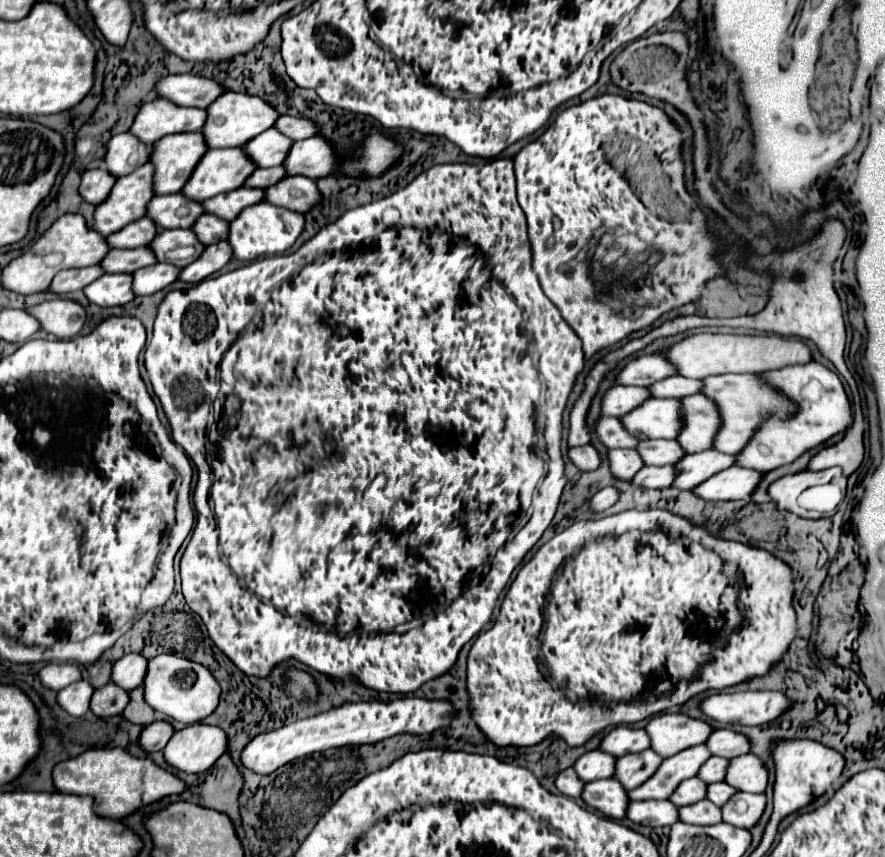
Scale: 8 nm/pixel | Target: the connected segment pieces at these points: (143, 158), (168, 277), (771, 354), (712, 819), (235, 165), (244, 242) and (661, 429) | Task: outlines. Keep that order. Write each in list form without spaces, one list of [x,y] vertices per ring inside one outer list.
[[[131,133],[115,135],[107,143],[107,155],[103,163],[115,177],[123,177],[125,173],[133,173],[139,165],[145,165],[151,159],[151,145],[139,141],[139,137]]]
[[[155,263],[133,273],[135,295],[153,295],[179,279],[179,267],[169,263]]]
[[[699,333],[683,339],[663,353],[673,361],[683,377],[703,379],[723,373],[765,373],[795,363],[809,363],[811,351],[803,341],[785,339],[779,335],[713,335]]]
[[[703,799],[695,805],[687,805],[679,809],[681,821],[683,823],[693,823],[693,825],[715,825],[721,823],[721,807],[711,805],[711,801]]]
[[[241,147],[209,149],[183,187],[183,195],[193,201],[207,201],[219,193],[243,187],[243,181],[247,181],[255,169],[257,165]]]
[[[259,203],[259,205],[251,205],[251,207],[243,209],[243,213],[235,221],[231,221],[229,243],[233,247],[235,259],[249,261],[249,259],[257,259],[261,255],[283,253],[285,249],[289,249],[295,243],[295,239],[303,231],[303,227],[305,227],[303,213],[283,209],[283,207],[277,207],[271,203]]]
[[[649,399],[621,419],[639,439],[675,439],[683,429],[683,405],[679,399]]]

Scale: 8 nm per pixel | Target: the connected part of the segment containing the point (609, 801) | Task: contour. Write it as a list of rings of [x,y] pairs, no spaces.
[[[613,779],[587,783],[583,791],[583,801],[611,819],[625,819],[627,805],[631,803],[631,799],[627,797],[627,789],[623,789],[623,785]]]

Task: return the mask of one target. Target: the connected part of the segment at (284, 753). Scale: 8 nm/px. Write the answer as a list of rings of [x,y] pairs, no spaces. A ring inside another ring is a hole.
[[[403,697],[395,701],[345,703],[337,709],[295,721],[291,725],[285,725],[281,729],[275,729],[263,735],[257,735],[243,749],[241,761],[243,761],[243,767],[249,767],[261,775],[269,775],[297,757],[305,757],[305,755],[325,751],[331,747],[377,743],[399,733],[413,733],[413,735],[433,733],[435,729],[447,727],[453,715],[455,715],[455,709],[449,701],[429,701],[429,699],[419,699],[419,697]]]

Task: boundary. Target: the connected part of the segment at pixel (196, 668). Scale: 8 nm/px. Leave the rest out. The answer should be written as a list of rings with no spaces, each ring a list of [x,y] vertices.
[[[159,655],[151,659],[143,687],[145,687],[145,701],[153,709],[165,713],[173,721],[183,721],[183,723],[203,721],[217,709],[221,697],[221,685],[209,673],[207,667],[175,655]]]

